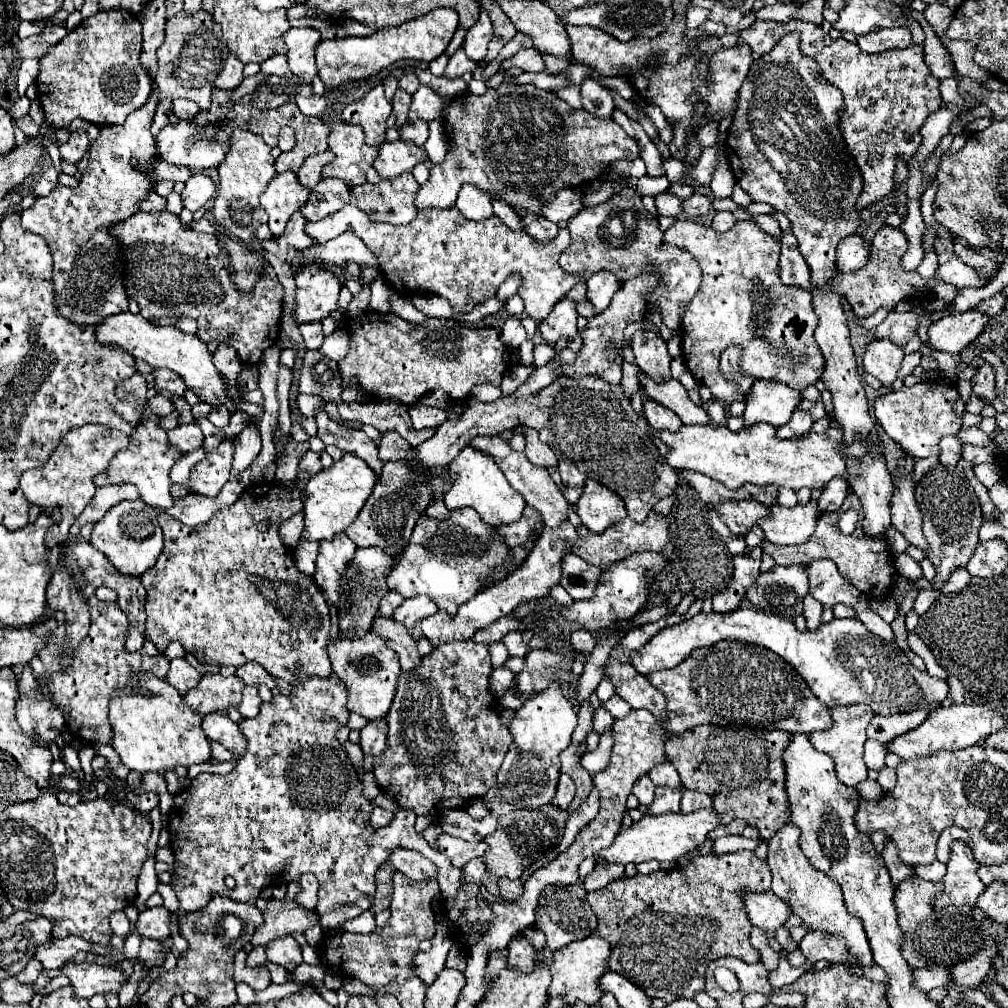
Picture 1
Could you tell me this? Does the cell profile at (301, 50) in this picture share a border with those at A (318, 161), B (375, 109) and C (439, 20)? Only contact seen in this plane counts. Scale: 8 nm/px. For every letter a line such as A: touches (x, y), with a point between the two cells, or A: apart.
A: apart
B: apart
C: touches (315, 59)

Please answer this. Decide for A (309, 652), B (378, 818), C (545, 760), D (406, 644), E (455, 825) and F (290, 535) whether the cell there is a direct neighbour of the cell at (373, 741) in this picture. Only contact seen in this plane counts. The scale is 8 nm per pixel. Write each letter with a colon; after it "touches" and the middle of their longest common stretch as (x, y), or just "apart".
A: apart
B: apart
C: apart
D: apart
E: apart
F: apart

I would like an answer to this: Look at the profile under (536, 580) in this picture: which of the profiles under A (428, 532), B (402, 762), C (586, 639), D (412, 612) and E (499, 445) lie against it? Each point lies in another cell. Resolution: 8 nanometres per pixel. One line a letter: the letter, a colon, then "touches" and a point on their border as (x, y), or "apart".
A: touches (461, 605)
B: touches (453, 641)
C: apart
D: touches (426, 616)
E: touches (557, 526)

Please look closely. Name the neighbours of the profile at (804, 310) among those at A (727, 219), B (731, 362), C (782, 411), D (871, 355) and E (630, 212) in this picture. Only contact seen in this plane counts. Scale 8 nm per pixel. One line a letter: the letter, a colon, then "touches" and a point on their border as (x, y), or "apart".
A: touches (725, 231)
B: touches (738, 361)
C: touches (779, 382)
D: apart
E: touches (699, 268)

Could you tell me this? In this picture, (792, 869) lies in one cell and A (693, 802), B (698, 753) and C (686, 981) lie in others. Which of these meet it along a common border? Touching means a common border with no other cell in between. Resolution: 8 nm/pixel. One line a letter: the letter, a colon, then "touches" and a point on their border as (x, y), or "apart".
A: apart
B: touches (778, 830)
C: touches (770, 873)

